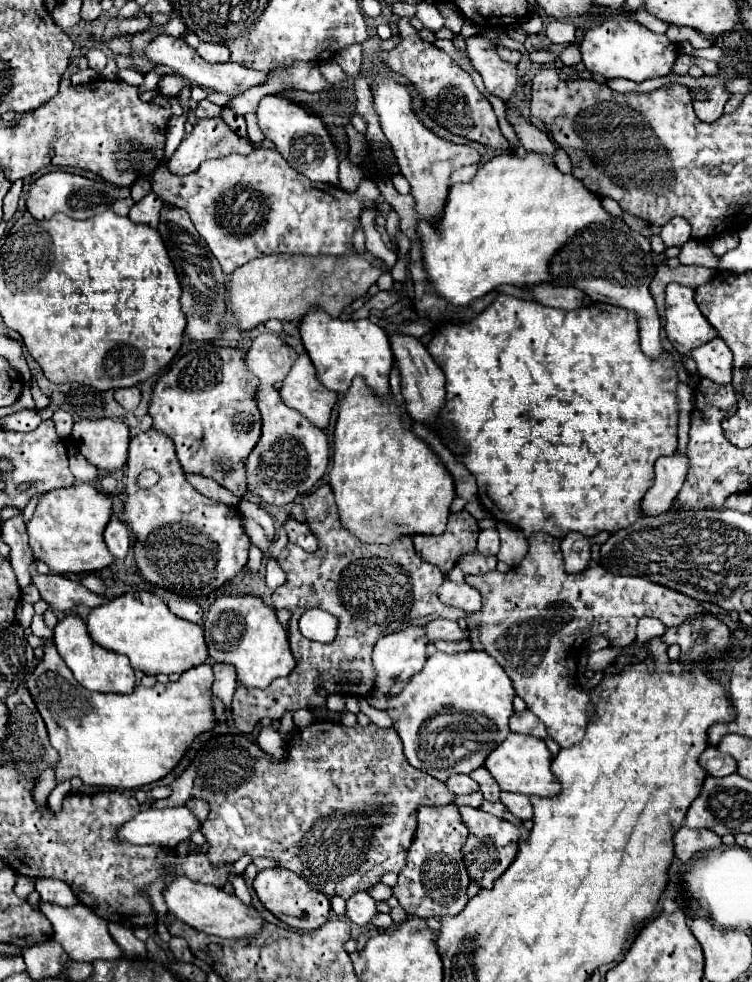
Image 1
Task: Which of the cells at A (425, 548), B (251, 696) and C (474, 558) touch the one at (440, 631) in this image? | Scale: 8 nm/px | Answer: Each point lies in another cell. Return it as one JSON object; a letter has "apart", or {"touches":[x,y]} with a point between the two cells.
{"A":"apart","B":{"touches":[439,618]},"C":"apart"}

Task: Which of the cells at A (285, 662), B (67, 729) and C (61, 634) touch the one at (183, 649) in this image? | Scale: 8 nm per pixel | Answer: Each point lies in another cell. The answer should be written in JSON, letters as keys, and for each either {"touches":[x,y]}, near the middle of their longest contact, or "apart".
{"A":{"touches":[205,642]},"B":{"touches":[194,666]},"C":{"touches":[108,649]}}

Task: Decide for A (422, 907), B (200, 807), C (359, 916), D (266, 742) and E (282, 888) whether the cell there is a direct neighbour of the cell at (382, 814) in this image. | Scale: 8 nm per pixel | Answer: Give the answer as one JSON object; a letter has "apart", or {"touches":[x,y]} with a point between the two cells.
{"A":{"touches":[416,827]},"B":{"touches":[205,801]},"C":{"touches":[357,893]},"D":{"touches":[270,756]},"E":{"touches":[305,879]}}

